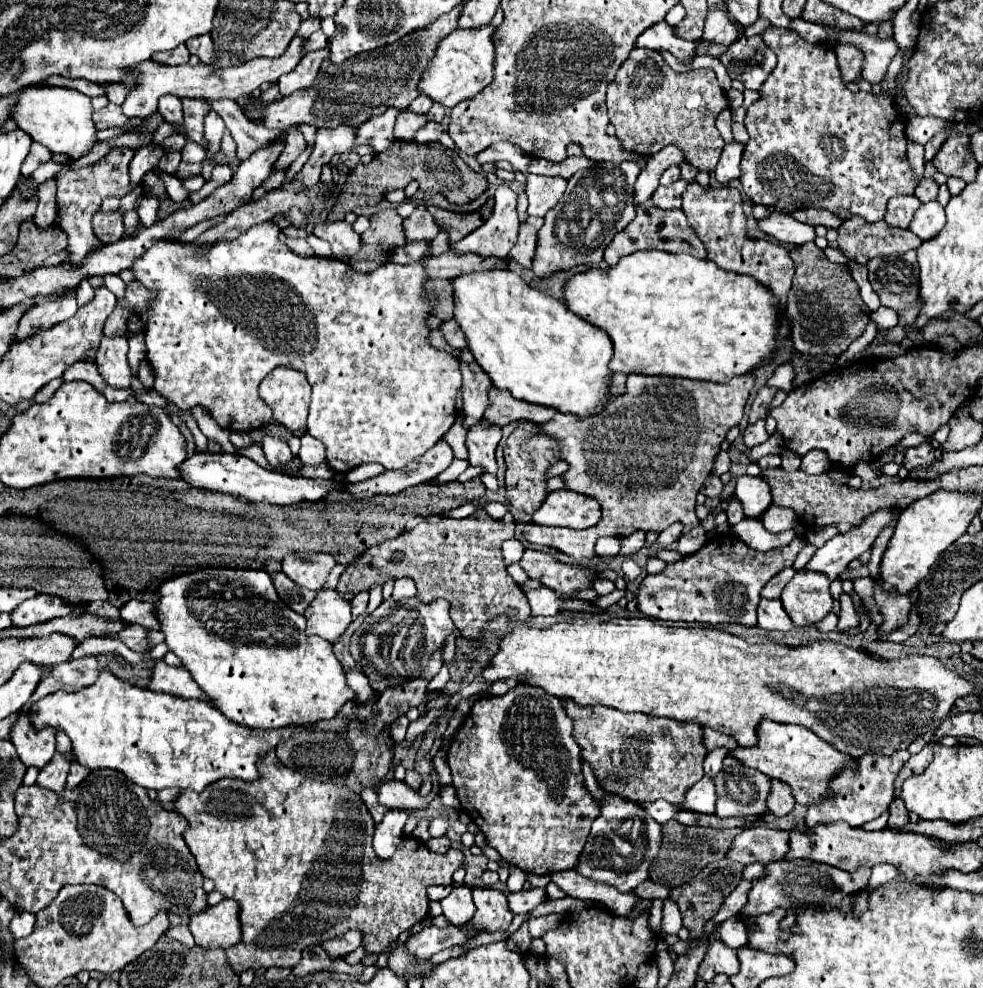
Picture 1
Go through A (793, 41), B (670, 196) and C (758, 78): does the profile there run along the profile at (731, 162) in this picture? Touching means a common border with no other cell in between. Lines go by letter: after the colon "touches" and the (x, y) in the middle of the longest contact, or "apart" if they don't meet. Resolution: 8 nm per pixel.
A: touches (740, 160)
B: apart
C: apart

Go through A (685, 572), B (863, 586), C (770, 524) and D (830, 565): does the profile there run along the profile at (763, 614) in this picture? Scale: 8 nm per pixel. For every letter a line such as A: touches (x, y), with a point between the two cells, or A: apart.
A: touches (756, 611)
B: apart
C: apart
D: apart

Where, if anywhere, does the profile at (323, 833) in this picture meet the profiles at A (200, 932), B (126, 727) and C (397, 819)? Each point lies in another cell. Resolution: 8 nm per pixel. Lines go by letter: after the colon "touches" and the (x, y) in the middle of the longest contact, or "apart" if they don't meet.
A: touches (238, 919)
B: touches (232, 778)
C: touches (388, 857)

